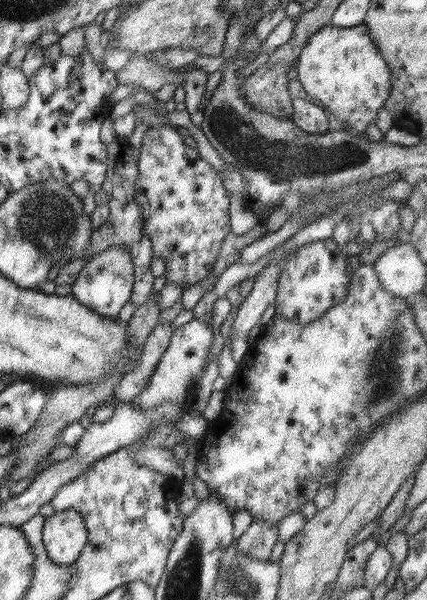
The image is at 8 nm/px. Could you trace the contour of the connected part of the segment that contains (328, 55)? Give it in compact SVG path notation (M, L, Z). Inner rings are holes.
M361 23L346 29L325 25L309 38L298 59L297 80L323 108L346 120L356 131L365 131L368 124L375 124L376 114L385 107L392 90L392 74L367 25Z

